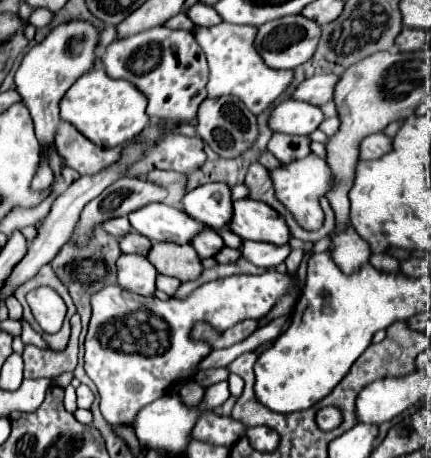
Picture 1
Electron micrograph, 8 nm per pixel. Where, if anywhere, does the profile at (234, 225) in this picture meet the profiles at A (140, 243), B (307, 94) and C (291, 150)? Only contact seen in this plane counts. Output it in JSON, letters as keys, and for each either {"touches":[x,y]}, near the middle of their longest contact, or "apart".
{"A":"apart","B":"apart","C":"apart"}

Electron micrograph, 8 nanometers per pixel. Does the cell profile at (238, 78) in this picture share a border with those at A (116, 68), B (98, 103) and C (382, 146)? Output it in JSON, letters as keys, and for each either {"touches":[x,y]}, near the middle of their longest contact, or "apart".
{"A":{"touches":[206,60]},"B":"apart","C":"apart"}

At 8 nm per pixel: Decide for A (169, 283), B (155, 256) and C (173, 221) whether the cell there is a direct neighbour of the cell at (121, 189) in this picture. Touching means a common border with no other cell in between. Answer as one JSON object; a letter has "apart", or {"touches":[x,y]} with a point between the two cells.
{"A":"apart","B":"apart","C":{"touches":[144,206]}}

